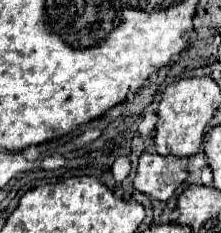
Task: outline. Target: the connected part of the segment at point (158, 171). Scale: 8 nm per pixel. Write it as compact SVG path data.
M144 152L140 156L134 188L156 200L168 200L174 190L188 178L188 170L180 166L176 156L160 156L158 152Z

